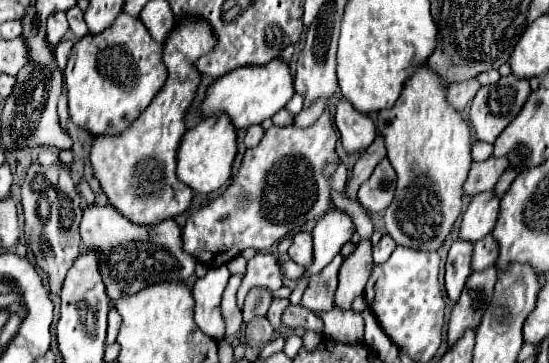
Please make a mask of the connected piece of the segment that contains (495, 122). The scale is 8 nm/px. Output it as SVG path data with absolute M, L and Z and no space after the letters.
M500 77L492 87L482 87L470 103L470 123L480 141L494 145L498 135L518 115L530 95L528 79Z

